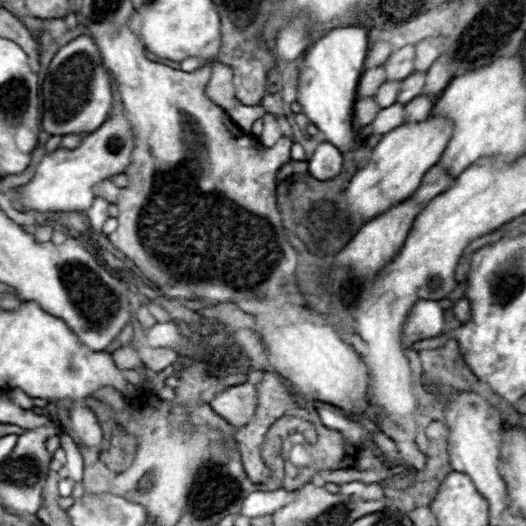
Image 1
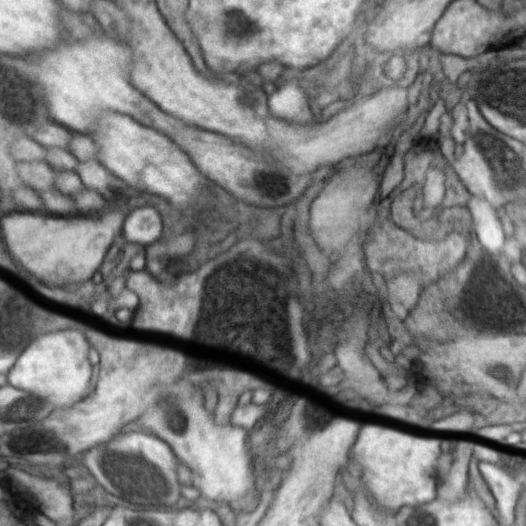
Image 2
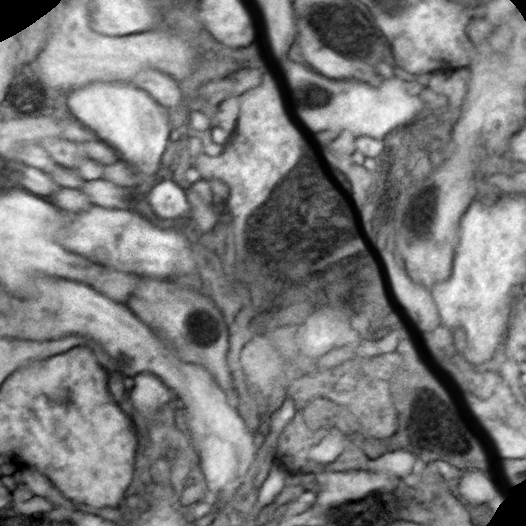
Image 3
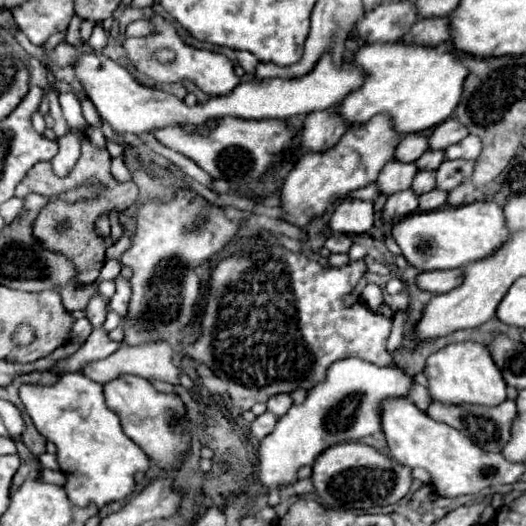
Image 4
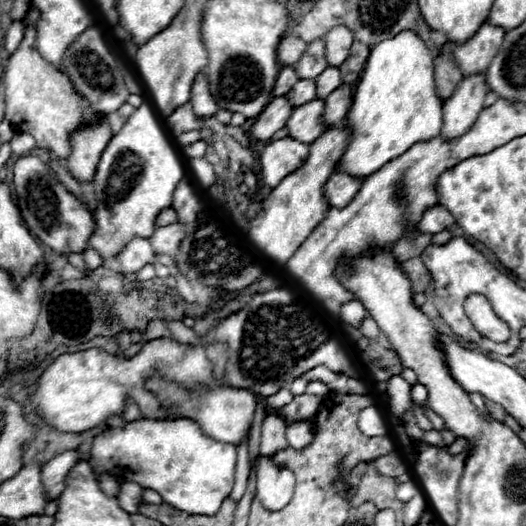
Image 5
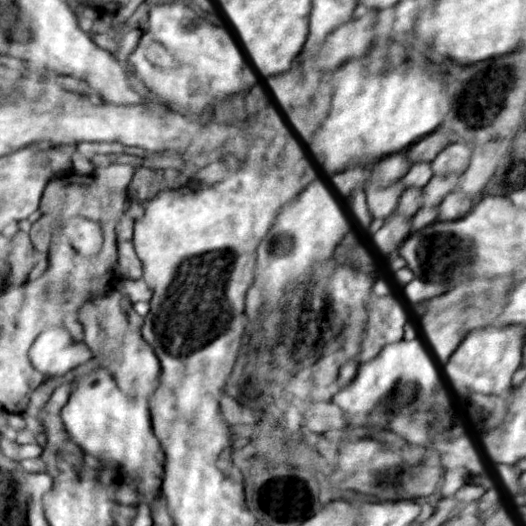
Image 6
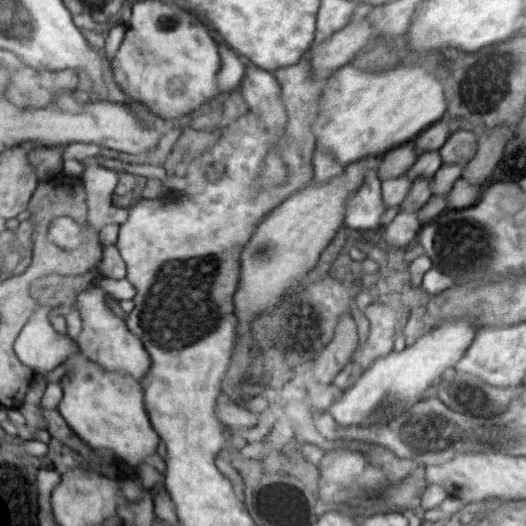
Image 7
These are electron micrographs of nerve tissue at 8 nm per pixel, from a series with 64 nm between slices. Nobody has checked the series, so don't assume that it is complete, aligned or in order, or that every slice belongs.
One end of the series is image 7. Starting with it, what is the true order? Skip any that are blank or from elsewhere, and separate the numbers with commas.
7, 6, 5, 4, 3, 2, 1

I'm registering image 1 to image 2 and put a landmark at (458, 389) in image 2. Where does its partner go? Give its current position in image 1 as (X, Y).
(130, 440)

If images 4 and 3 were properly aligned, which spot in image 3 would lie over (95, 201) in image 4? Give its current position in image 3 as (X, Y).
(331, 404)

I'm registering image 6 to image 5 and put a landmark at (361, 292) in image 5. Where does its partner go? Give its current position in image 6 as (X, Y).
(236, 156)

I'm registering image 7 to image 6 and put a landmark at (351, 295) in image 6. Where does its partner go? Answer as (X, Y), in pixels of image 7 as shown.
(339, 303)

